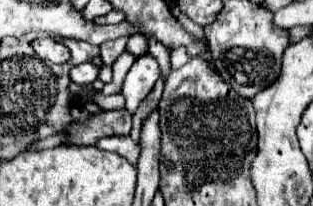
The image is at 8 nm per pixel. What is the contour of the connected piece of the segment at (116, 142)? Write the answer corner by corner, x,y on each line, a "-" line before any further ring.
104,137
96,143
96,147
106,149
106,151
114,151
132,165
138,159
138,143
134,143
130,137

